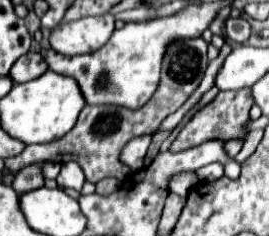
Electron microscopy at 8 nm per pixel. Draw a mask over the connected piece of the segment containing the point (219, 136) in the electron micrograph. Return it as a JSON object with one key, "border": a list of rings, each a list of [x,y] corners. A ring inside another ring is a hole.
{"border":[[[243,87],[241,91],[219,91],[217,97],[201,107],[191,121],[179,131],[175,141],[171,143],[169,151],[183,151],[195,145],[201,145],[205,141],[217,139],[217,141],[231,141],[231,139],[245,139],[247,137],[247,123],[249,123],[249,109],[253,105],[253,95],[249,95],[249,89]]]}

